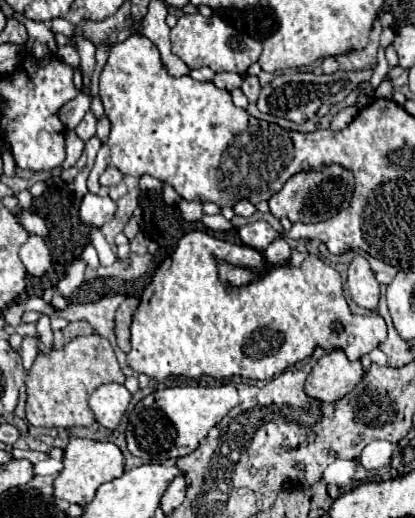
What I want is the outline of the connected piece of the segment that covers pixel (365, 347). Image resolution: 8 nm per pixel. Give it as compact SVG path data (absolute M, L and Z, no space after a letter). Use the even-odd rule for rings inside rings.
M190 231L178 241L176 251L156 269L140 297L140 305L132 319L132 349L128 353L128 367L158 381L170 375L210 375L214 379L246 377L264 381L284 373L298 361L308 359L318 347L324 351L342 349L350 361L356 361L384 339L384 319L378 313L352 313L344 299L338 271L320 257L308 255L300 267L270 265L264 255L252 247L216 239L206 231ZM220 261L250 269L256 273L256 279L242 287L224 285L218 279Z

